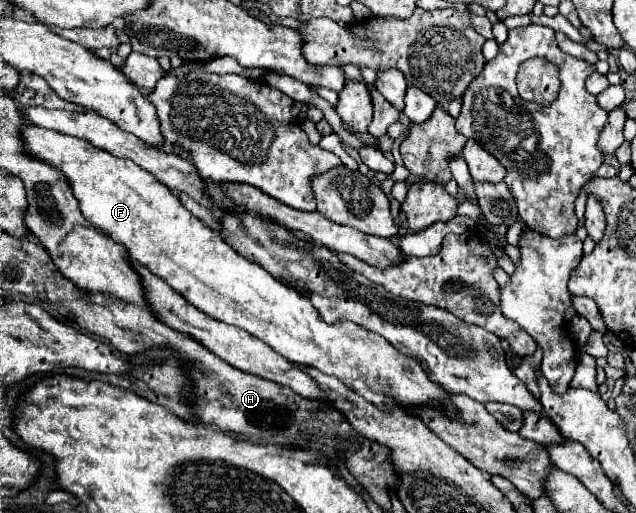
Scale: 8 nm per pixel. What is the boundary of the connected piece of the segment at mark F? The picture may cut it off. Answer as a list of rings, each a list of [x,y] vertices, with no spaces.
[[[25,125],[21,129],[21,141],[25,147],[25,153],[33,159],[39,159],[43,163],[49,163],[53,169],[61,171],[65,179],[69,181],[73,195],[79,201],[81,213],[85,219],[95,225],[97,229],[105,231],[109,237],[113,237],[117,243],[121,243],[131,259],[139,261],[143,267],[153,271],[153,275],[161,277],[167,285],[171,285],[177,293],[181,293],[191,305],[195,305],[199,311],[207,313],[213,319],[219,319],[229,325],[237,325],[251,335],[265,341],[271,349],[275,349],[279,355],[285,355],[285,359],[293,363],[305,363],[309,367],[319,369],[325,375],[333,375],[339,381],[343,381],[351,391],[365,397],[371,403],[381,405],[385,397],[391,397],[397,405],[415,407],[427,401],[437,401],[455,417],[455,407],[449,403],[447,393],[437,385],[431,383],[421,365],[401,355],[391,343],[387,343],[381,335],[369,333],[363,327],[351,323],[351,321],[337,321],[337,323],[325,323],[319,315],[319,311],[309,303],[307,297],[299,295],[295,289],[281,285],[275,277],[271,277],[265,269],[259,265],[247,261],[239,253],[235,253],[221,235],[207,227],[201,219],[191,215],[175,193],[171,193],[163,183],[159,183],[151,173],[141,169],[131,159],[119,159],[111,155],[105,149],[99,149],[91,145],[85,139],[71,137],[53,129],[43,129],[37,125]]]

